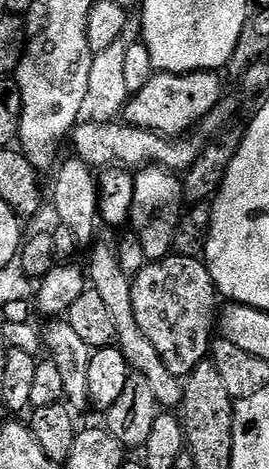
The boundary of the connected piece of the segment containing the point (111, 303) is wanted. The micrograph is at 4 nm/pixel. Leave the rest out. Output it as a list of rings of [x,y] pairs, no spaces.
[[[100,234],[90,244],[91,256],[85,262],[85,274],[89,280],[90,290],[96,291],[105,300],[109,313],[113,317],[113,326],[117,329],[115,338],[117,348],[124,355],[130,370],[149,381],[149,389],[153,389],[153,397],[163,409],[179,409],[183,405],[184,380],[165,369],[165,361],[157,357],[157,349],[141,333],[141,325],[137,325],[137,317],[133,317],[133,293],[131,292],[132,276],[127,275],[123,263],[119,260],[119,251],[115,248],[115,239],[111,235]]]

